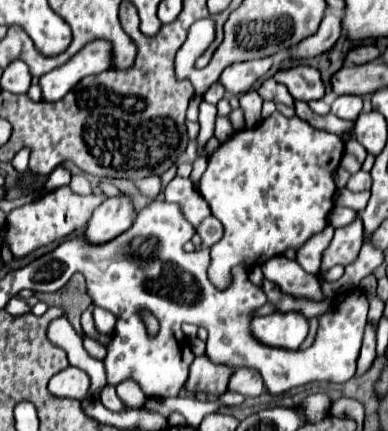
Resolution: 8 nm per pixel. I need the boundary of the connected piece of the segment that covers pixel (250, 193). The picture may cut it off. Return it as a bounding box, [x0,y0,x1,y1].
[199,111,343,287]

